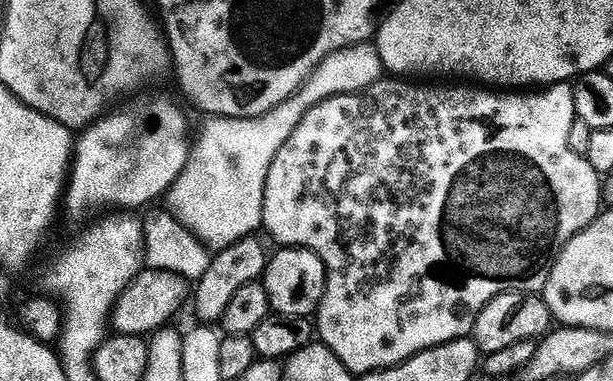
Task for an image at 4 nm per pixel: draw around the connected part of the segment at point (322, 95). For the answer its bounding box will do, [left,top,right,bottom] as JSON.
[166,42,385,252]

